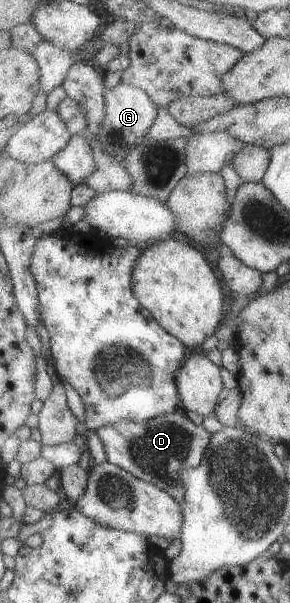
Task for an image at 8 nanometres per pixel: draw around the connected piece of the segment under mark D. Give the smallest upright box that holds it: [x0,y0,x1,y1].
[96,409,212,504]

